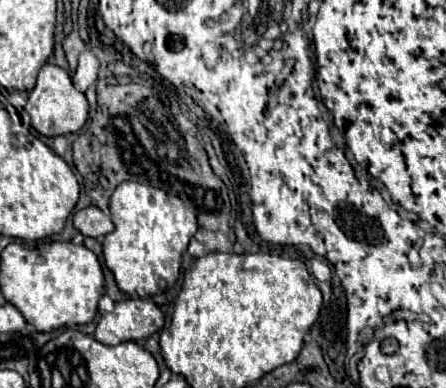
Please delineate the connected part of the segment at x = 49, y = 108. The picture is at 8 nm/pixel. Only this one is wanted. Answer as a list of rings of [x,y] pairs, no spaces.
[[[45,64],[39,70],[37,84],[33,92],[27,98],[25,110],[31,116],[31,126],[41,134],[41,136],[65,136],[81,130],[87,122],[89,114],[89,102],[83,92],[77,92],[75,86],[71,84],[71,76],[59,68],[57,64]]]

